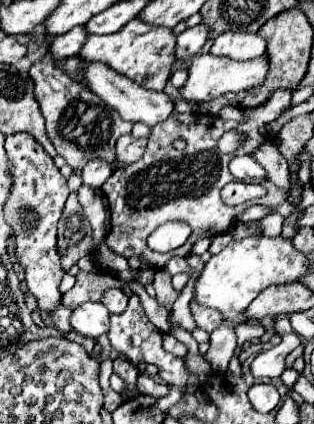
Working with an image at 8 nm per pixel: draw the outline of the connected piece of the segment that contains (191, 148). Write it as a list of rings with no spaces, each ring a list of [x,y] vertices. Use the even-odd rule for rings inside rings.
[[[276,90],[274,96],[270,96],[270,100],[266,104],[262,104],[262,108],[250,108],[250,110],[244,110],[246,116],[250,116],[252,120],[246,122],[246,124],[238,124],[234,120],[222,120],[220,116],[210,116],[210,114],[202,114],[202,112],[194,112],[194,114],[180,114],[180,112],[172,112],[168,116],[168,120],[162,122],[162,126],[154,126],[152,128],[152,136],[150,136],[150,142],[148,142],[148,148],[144,152],[144,156],[134,162],[134,164],[128,164],[128,166],[118,166],[114,170],[114,174],[106,180],[106,184],[100,188],[102,190],[102,198],[104,198],[104,206],[106,206],[106,244],[110,250],[114,250],[116,254],[128,258],[128,256],[146,256],[146,260],[150,260],[150,264],[154,268],[164,268],[164,262],[174,256],[174,254],[180,254],[180,256],[186,256],[192,248],[192,244],[198,240],[198,238],[214,238],[216,234],[222,234],[222,232],[228,232],[230,226],[234,226],[242,212],[246,210],[246,206],[226,206],[222,200],[220,200],[220,190],[224,184],[228,182],[234,182],[234,176],[230,174],[228,170],[228,162],[234,158],[234,156],[240,156],[240,154],[250,154],[254,152],[256,144],[262,142],[262,140],[268,140],[268,124],[278,118],[284,110],[290,108],[290,90]],[[224,132],[238,132],[238,134],[244,134],[244,142],[240,144],[240,148],[232,154],[222,154],[220,148],[218,148],[218,140]],[[174,140],[184,140],[186,142],[186,148],[184,150],[176,150],[174,148]],[[164,222],[186,222],[190,228],[192,228],[192,234],[188,238],[188,242],[184,246],[180,246],[178,250],[170,252],[170,254],[160,254],[160,252],[154,252],[146,246],[146,238],[154,232],[156,226],[164,224]]]

